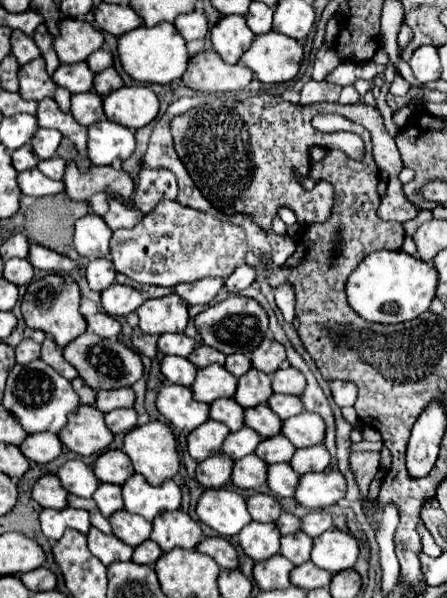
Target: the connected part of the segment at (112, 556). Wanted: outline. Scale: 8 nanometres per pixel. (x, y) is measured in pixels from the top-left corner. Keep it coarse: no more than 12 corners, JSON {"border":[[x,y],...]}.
{"border":[[96,528],[88,548],[102,562],[130,560],[134,548]]}

